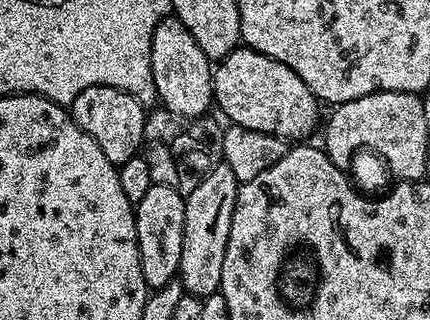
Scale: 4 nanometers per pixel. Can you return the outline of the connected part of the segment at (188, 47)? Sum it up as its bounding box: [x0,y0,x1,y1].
[152,16,214,116]

